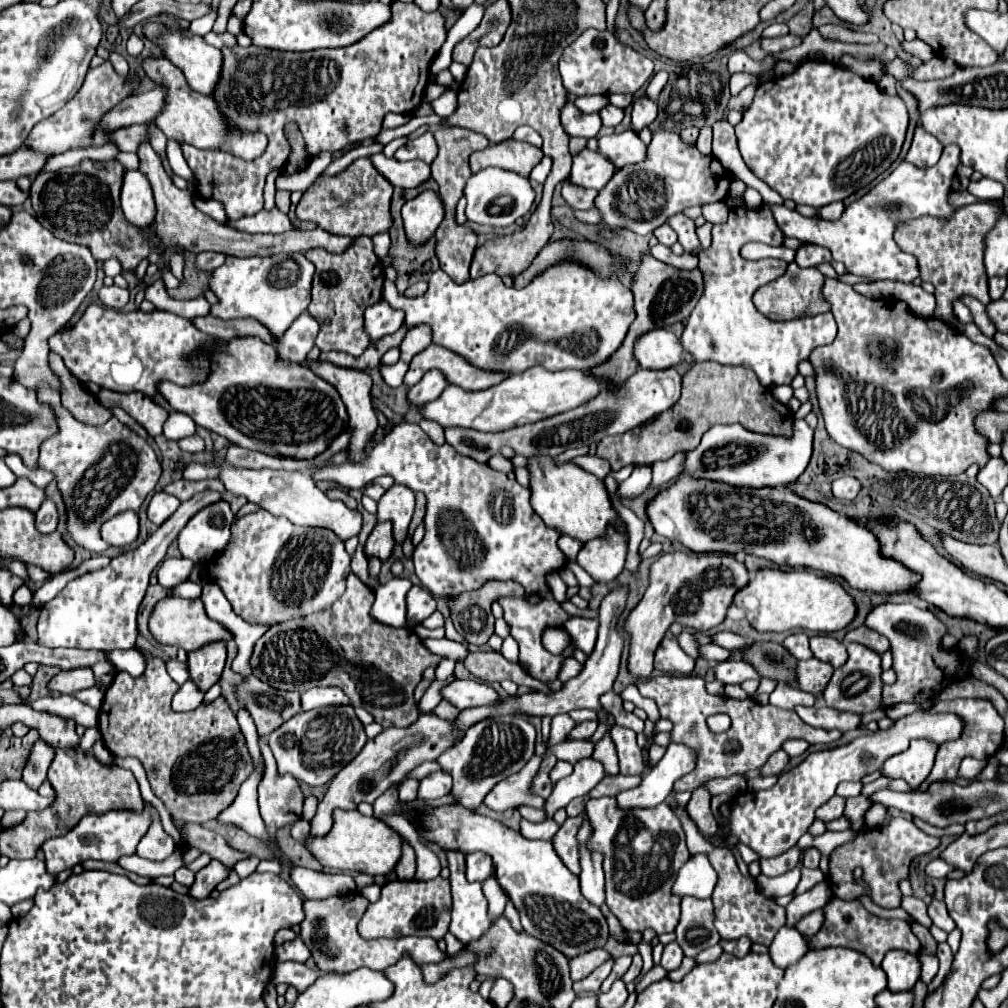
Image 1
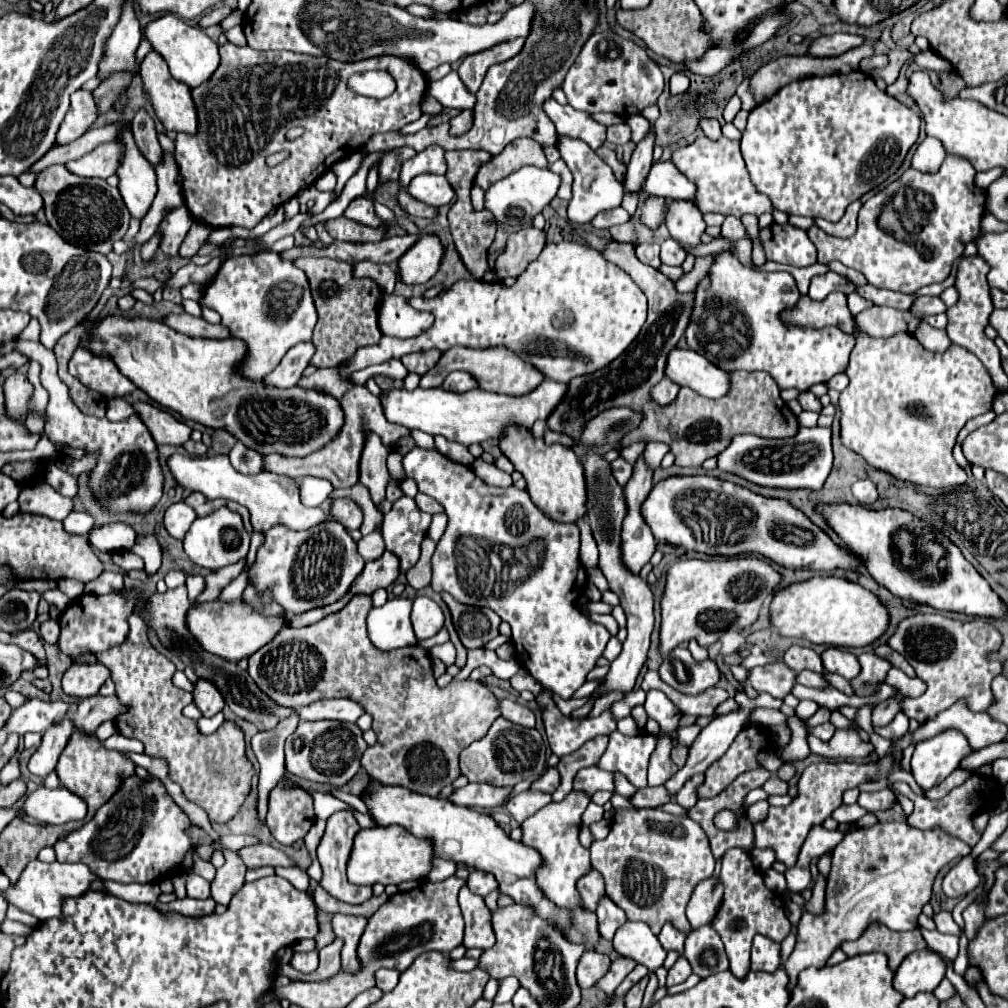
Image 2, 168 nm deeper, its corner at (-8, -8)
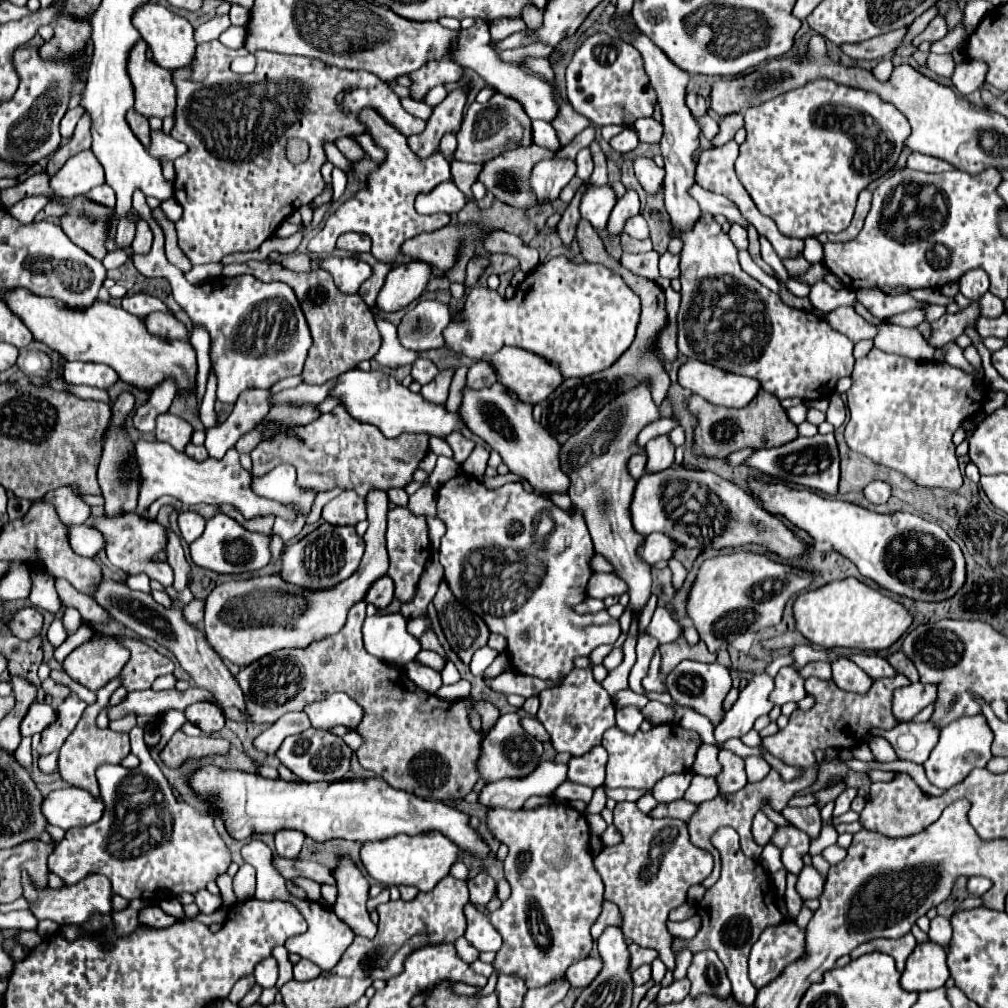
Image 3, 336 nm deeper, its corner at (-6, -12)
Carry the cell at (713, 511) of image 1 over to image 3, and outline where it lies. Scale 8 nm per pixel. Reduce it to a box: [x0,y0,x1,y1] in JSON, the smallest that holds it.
[629,468,807,558]

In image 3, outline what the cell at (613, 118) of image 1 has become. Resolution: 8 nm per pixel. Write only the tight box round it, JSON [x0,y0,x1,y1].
[611,128,639,154]

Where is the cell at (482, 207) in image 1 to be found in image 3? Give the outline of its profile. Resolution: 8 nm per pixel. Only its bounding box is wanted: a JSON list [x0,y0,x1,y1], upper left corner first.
[531,158,575,202]

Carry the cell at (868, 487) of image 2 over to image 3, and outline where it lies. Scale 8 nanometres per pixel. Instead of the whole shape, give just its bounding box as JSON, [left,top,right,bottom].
[865,480,891,504]

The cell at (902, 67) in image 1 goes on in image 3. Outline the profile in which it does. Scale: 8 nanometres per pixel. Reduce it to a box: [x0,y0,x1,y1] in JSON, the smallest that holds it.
[927,54,955,76]

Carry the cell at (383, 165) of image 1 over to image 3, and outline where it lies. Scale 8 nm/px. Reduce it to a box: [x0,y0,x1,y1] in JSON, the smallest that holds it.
[415,180,467,214]

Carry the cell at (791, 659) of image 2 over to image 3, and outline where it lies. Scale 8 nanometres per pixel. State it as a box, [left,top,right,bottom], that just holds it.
[799,662,831,680]

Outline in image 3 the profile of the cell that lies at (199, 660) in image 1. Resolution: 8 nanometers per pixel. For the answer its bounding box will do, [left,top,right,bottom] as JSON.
[185,702,225,734]

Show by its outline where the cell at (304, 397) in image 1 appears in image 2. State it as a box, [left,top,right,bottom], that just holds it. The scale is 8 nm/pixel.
[81,316,343,456]

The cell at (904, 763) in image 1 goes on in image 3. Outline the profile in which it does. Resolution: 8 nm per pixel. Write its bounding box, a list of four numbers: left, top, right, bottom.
[923,714,993,790]

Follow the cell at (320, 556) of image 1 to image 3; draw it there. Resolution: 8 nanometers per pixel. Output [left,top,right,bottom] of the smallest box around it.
[281,522,365,590]

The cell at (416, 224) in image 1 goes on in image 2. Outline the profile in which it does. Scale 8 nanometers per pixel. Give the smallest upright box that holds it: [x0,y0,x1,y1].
[399,236,443,284]

